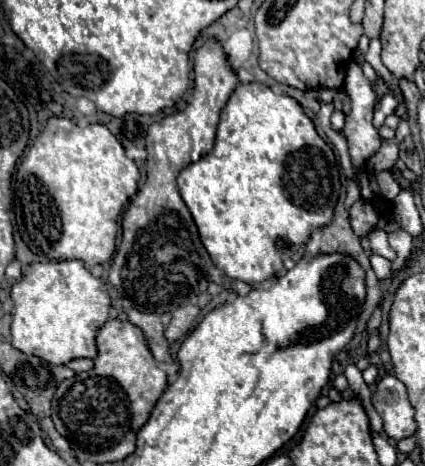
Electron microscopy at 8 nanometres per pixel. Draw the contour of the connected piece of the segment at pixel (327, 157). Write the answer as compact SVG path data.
M257 82L235 88L221 110L213 152L181 170L177 184L215 266L229 278L249 284L269 280L287 260L297 258L311 232L331 222L341 190L335 154L315 132L299 102L285 94L273 94L269 86Z

